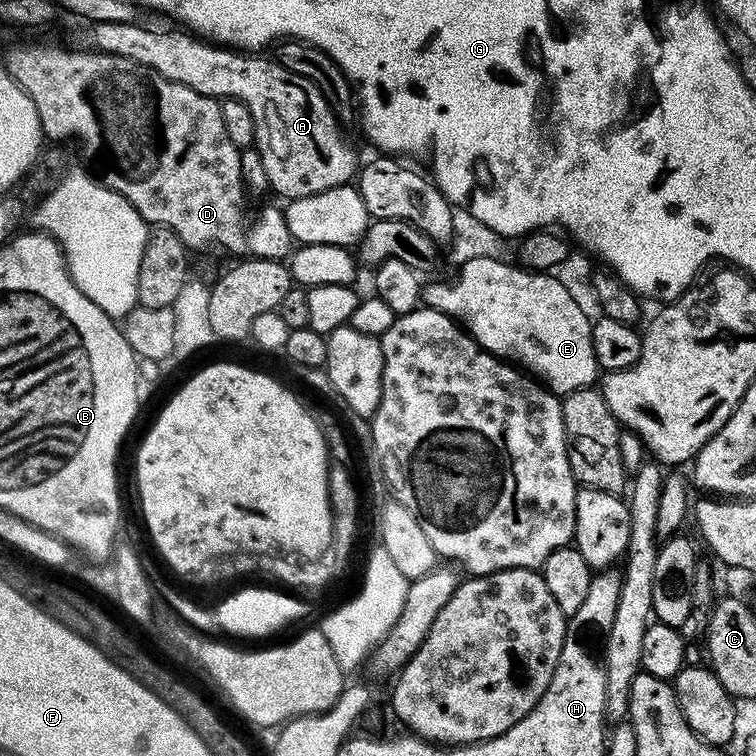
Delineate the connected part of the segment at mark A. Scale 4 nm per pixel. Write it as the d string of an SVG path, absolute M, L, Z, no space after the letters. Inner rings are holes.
M93 24L90 28L91 47L97 52L109 52L115 56L130 58L142 66L150 66L150 70L158 70L162 78L182 82L182 86L190 86L190 90L198 90L198 94L224 100L240 100L246 106L250 106L256 135L254 146L262 154L262 166L266 166L268 187L273 193L276 191L278 195L284 196L285 201L297 200L347 184L357 175L356 152L344 141L345 129L332 113L332 105L326 102L326 98L322 98L322 90L318 90L311 76L286 70L286 66L279 64L275 58L268 57L267 60L264 54L249 54L247 51L233 50L228 46L213 46L209 41L197 38L184 30L155 32L152 28L143 28L142 24Z

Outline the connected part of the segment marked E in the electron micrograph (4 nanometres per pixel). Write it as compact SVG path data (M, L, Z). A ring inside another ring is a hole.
M477 258L471 259L470 262L459 265L456 280L436 280L433 284L425 283L422 288L422 304L426 308L437 308L439 312L445 312L446 315L452 317L461 328L465 329L469 336L473 336L487 352L500 357L502 360L507 360L521 369L527 370L535 379L550 392L556 393L557 396L563 398L568 393L574 390L582 390L583 388L593 387L598 380L598 369L596 359L594 358L594 346L592 345L592 325L593 321L588 320L588 316L584 313L584 308L568 293L568 288L560 280L555 280L555 275L545 274L542 272L530 272L527 268L521 268L515 263L504 264L503 259L494 258Z

